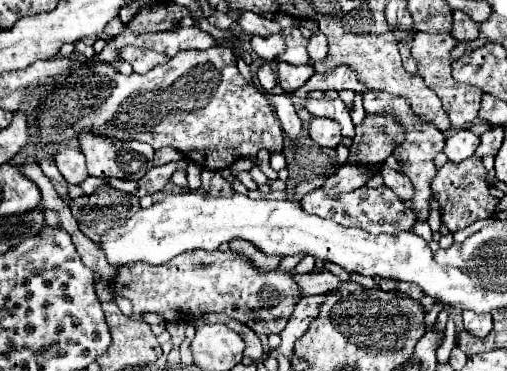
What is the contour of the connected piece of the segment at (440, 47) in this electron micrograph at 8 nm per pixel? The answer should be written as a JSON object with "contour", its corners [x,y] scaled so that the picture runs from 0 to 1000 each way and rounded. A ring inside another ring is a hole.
{"contour":[[[822,86],[815,102],[815,146],[822,156],[826,173],[826,199],[834,205],[838,226],[870,264],[874,291],[890,323],[893,345],[913,345],[921,334],[929,334],[941,318],[945,302],[945,275],[949,275],[949,243],[921,232],[921,226],[897,226],[897,216],[890,210],[890,162],[886,162],[886,135],[901,119],[901,108],[890,92],[858,92],[846,97],[838,86]]]}

